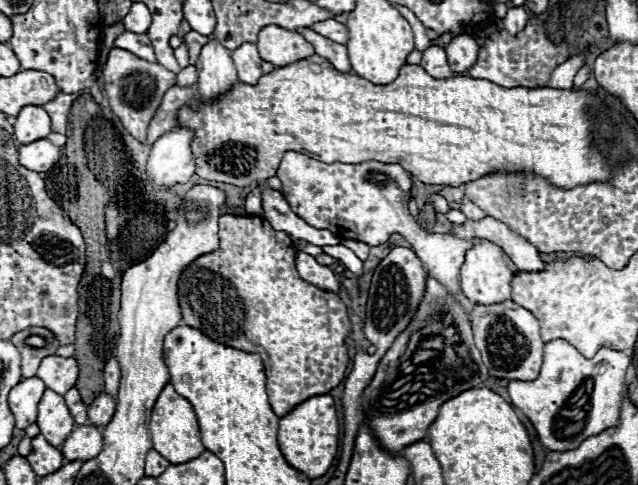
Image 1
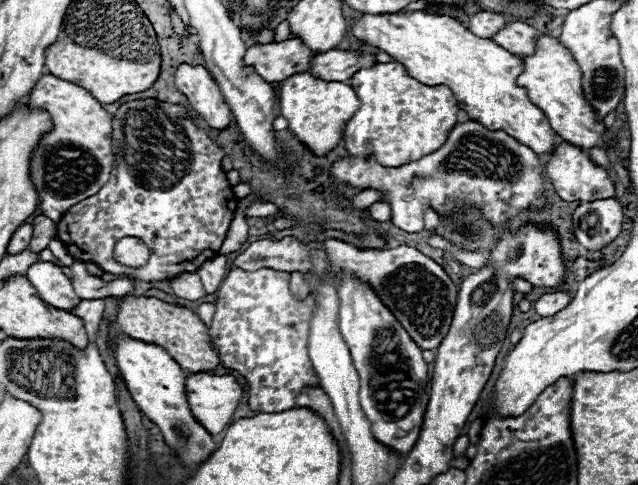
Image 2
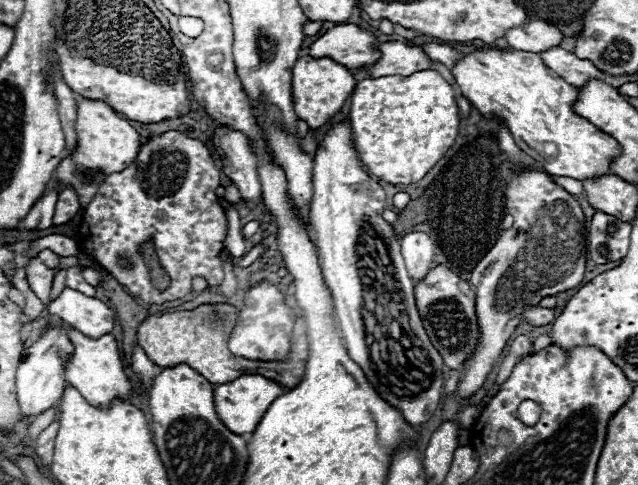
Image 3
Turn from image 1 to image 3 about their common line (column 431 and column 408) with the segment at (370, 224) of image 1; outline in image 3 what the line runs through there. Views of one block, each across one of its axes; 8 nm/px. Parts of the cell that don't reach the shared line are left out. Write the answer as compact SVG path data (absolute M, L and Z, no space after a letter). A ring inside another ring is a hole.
M410 232L400 240L400 252L404 256L410 278L420 280L426 276L432 264L434 242L424 232Z

